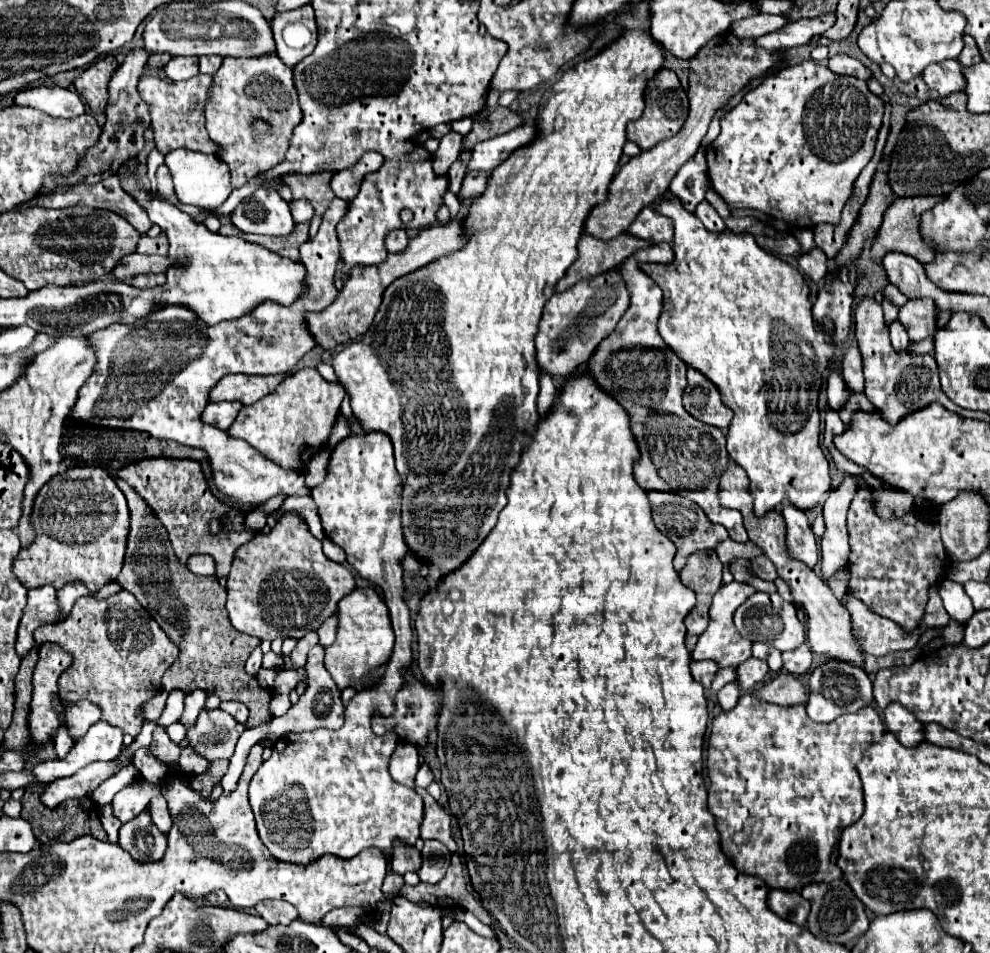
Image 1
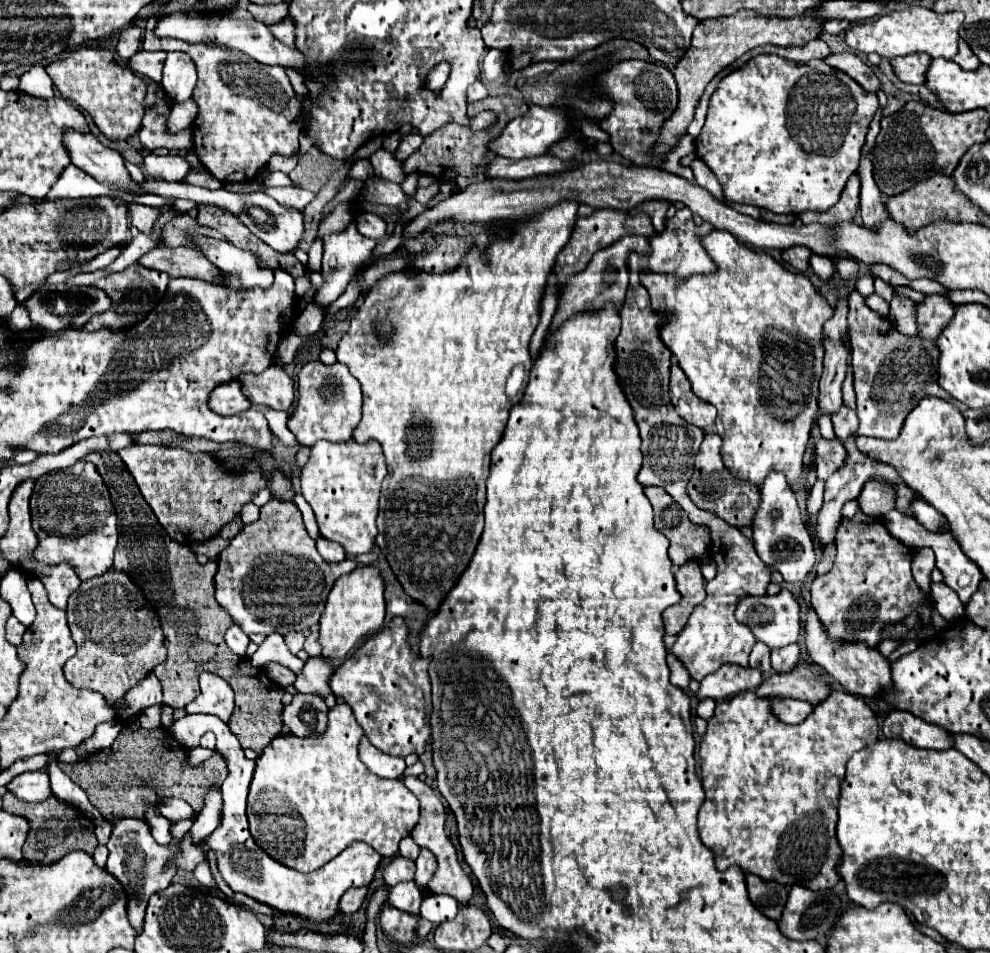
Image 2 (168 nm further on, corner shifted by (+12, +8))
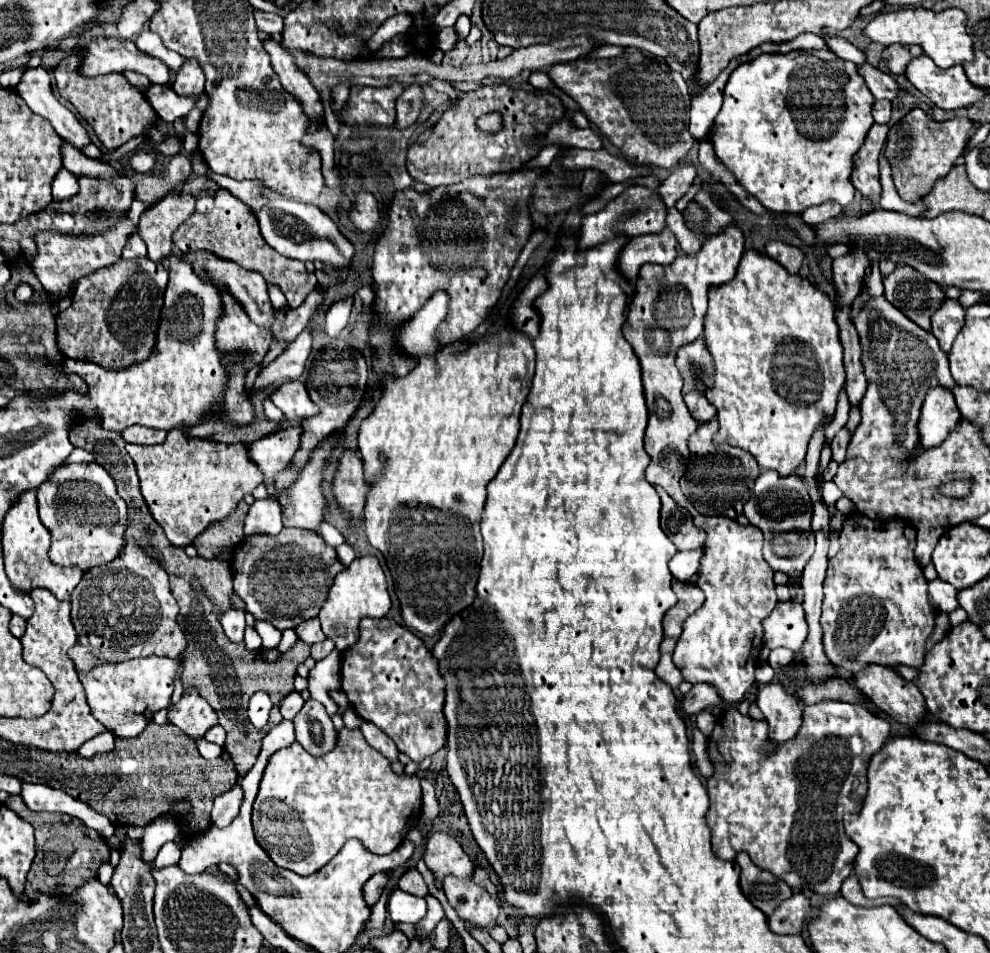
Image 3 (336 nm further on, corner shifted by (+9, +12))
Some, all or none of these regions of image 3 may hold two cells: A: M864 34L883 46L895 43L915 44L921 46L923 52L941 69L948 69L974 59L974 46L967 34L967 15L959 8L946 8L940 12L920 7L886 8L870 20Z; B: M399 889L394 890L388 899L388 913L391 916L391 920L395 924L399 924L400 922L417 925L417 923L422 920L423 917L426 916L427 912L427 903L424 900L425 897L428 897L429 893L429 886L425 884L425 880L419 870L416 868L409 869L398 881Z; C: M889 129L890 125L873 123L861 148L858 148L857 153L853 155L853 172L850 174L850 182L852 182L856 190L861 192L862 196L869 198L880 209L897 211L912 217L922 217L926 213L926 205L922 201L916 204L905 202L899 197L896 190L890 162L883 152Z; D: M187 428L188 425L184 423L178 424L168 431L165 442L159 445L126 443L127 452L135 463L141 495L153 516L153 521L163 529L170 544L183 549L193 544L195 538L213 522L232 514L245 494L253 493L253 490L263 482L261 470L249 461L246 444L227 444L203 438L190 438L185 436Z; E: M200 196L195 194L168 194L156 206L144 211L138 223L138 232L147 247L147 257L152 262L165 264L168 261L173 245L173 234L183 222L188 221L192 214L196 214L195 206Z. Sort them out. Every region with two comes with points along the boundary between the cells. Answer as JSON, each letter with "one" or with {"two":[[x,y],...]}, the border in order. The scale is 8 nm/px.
{"A":"one","B":{"two":[[399,889],[414,896],[424,898]]},"C":{"two":[[882,151],[877,158],[881,185],[878,204]]},"D":"one","E":"one"}

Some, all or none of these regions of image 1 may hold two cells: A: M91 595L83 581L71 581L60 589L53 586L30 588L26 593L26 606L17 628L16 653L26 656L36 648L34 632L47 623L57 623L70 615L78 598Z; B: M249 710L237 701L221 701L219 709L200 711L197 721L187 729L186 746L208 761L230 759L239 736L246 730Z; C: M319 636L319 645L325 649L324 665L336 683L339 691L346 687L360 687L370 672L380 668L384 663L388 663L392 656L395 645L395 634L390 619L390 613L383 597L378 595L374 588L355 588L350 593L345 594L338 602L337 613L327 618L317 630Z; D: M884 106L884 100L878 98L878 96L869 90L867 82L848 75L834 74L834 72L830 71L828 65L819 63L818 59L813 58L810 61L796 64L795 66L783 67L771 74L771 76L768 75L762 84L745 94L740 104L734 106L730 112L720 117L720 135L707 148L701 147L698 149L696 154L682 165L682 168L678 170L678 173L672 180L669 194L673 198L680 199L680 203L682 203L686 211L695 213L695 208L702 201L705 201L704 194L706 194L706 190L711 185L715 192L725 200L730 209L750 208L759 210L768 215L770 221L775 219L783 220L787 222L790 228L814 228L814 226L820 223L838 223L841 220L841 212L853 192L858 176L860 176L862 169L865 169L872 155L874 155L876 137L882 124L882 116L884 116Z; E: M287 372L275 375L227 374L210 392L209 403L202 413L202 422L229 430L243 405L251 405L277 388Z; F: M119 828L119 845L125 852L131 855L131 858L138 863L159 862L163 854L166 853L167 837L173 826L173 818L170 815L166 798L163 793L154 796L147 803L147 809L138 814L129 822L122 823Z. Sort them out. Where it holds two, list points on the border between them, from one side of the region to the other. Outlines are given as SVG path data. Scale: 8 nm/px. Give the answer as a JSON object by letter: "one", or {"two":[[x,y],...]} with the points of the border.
{"A":{"two":[[57,589],[57,605],[62,619]]},"B":{"two":[[219,709],[229,713],[244,725]]},"C":{"two":[[337,613],[335,638],[325,649]]},"D":{"two":[[705,148],[707,175],[711,184]]},"E":{"two":[[209,402],[236,400],[243,404]]},"F":{"two":[[147,808],[151,821],[166,837]]}}

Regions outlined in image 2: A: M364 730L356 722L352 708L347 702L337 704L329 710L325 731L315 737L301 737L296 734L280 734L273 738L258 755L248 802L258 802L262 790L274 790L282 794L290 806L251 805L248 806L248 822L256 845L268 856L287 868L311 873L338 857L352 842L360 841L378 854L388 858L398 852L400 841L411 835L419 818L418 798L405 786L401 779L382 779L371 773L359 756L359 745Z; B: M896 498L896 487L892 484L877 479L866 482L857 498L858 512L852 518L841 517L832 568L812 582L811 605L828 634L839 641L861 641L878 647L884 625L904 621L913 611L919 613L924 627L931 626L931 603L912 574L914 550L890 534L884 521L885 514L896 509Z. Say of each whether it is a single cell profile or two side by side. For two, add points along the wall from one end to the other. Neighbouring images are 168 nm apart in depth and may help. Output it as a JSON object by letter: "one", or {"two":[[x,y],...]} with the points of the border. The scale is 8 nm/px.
{"A":"one","B":{"two":[[859,510],[861,509],[866,514],[883,520]]}}

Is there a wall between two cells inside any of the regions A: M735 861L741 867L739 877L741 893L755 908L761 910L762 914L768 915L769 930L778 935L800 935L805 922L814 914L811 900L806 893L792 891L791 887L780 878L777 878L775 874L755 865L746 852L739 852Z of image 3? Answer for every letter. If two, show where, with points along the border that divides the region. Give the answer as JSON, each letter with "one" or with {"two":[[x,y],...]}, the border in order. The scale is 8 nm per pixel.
{"A":{"two":[[794,891],[781,903],[768,915]]}}

